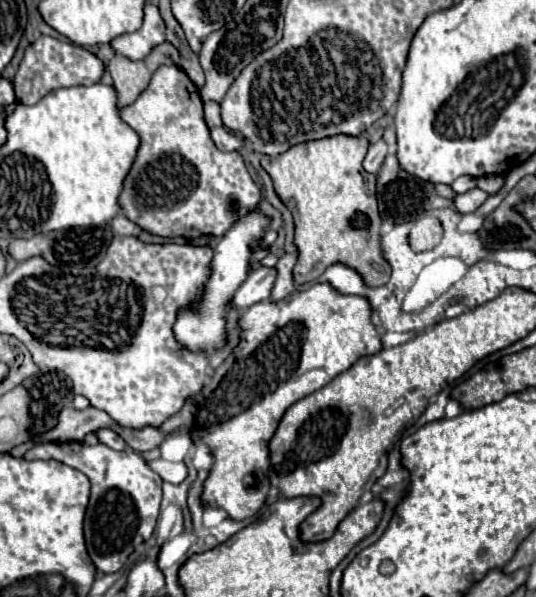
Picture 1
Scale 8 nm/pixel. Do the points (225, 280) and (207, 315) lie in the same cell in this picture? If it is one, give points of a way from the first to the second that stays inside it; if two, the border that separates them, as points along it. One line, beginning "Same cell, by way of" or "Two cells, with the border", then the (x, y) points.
Same cell, by way of (216, 298)

